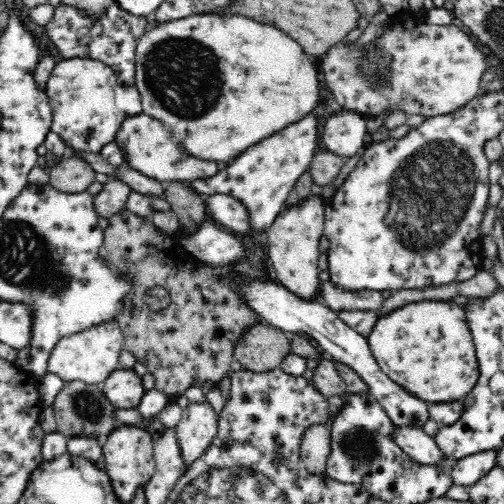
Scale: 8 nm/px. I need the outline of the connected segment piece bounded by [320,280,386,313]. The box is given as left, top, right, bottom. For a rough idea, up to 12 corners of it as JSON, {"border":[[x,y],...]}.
{"border":[[324,281],[320,299],[341,310],[378,310],[381,292],[350,291]]}

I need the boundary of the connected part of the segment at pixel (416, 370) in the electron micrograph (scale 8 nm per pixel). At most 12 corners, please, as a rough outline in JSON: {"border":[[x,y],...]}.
{"border":[[416,301],[367,336],[380,368],[430,403],[479,380],[466,313]]}

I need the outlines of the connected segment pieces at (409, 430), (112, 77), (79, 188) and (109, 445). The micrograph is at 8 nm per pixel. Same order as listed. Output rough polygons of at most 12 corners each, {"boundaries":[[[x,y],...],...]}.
{"boundaries":[[[397,427],[394,439],[416,463],[439,468],[445,458],[422,427]],[[100,60],[57,62],[51,131],[99,153],[127,117]],[[80,157],[51,166],[49,185],[80,193],[96,181],[96,171]],[[119,424],[104,440],[101,465],[129,503],[155,471],[154,442]]]}

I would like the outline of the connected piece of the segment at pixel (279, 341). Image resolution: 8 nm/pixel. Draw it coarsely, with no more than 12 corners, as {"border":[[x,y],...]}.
{"border":[[261,322],[246,328],[233,358],[252,372],[274,370],[288,335]]}

